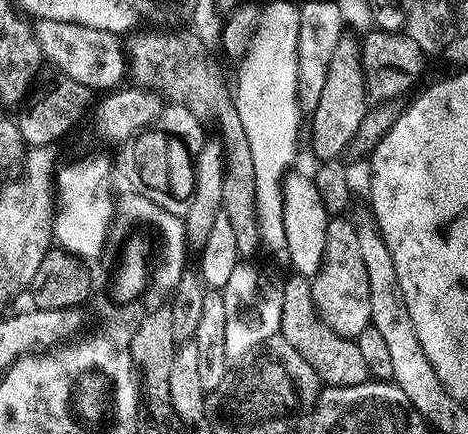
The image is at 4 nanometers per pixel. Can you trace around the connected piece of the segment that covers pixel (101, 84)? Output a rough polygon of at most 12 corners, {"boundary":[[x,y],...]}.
{"boundary":[[38,20],[33,39],[62,76],[113,91],[129,61],[118,34]]}

